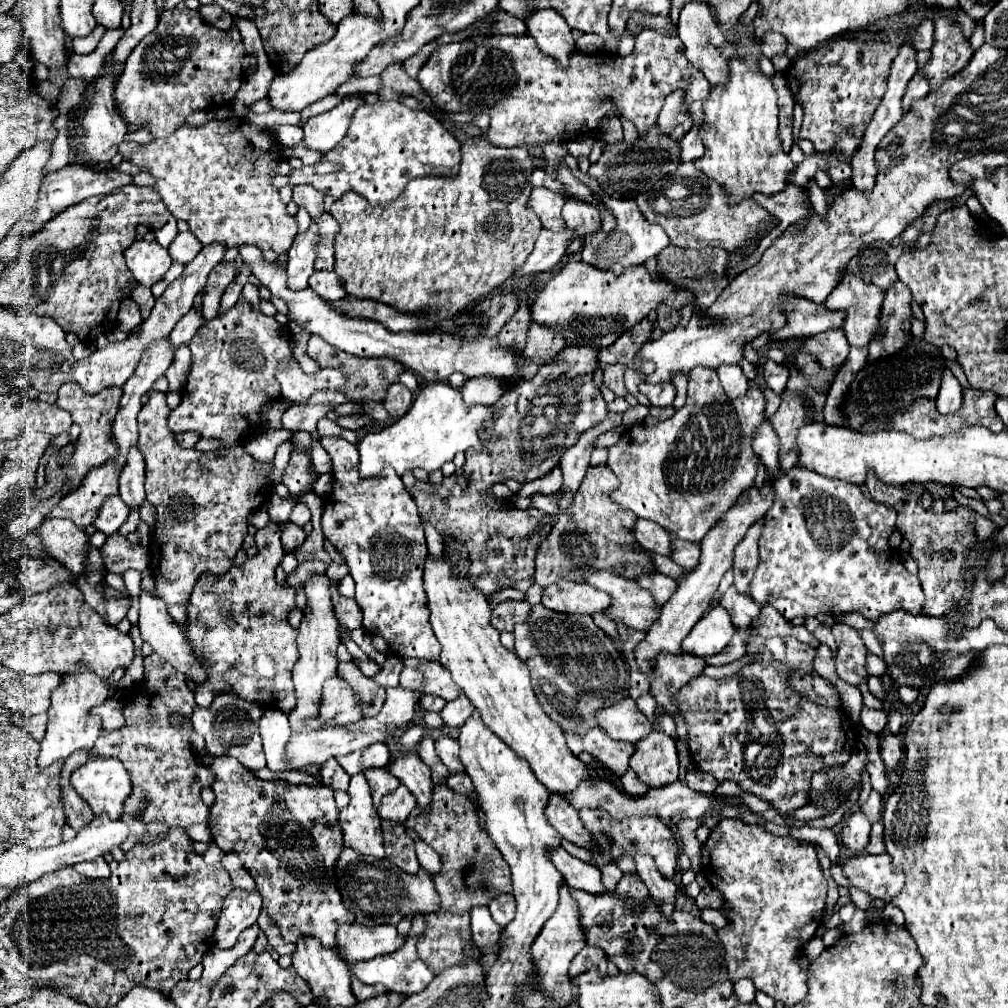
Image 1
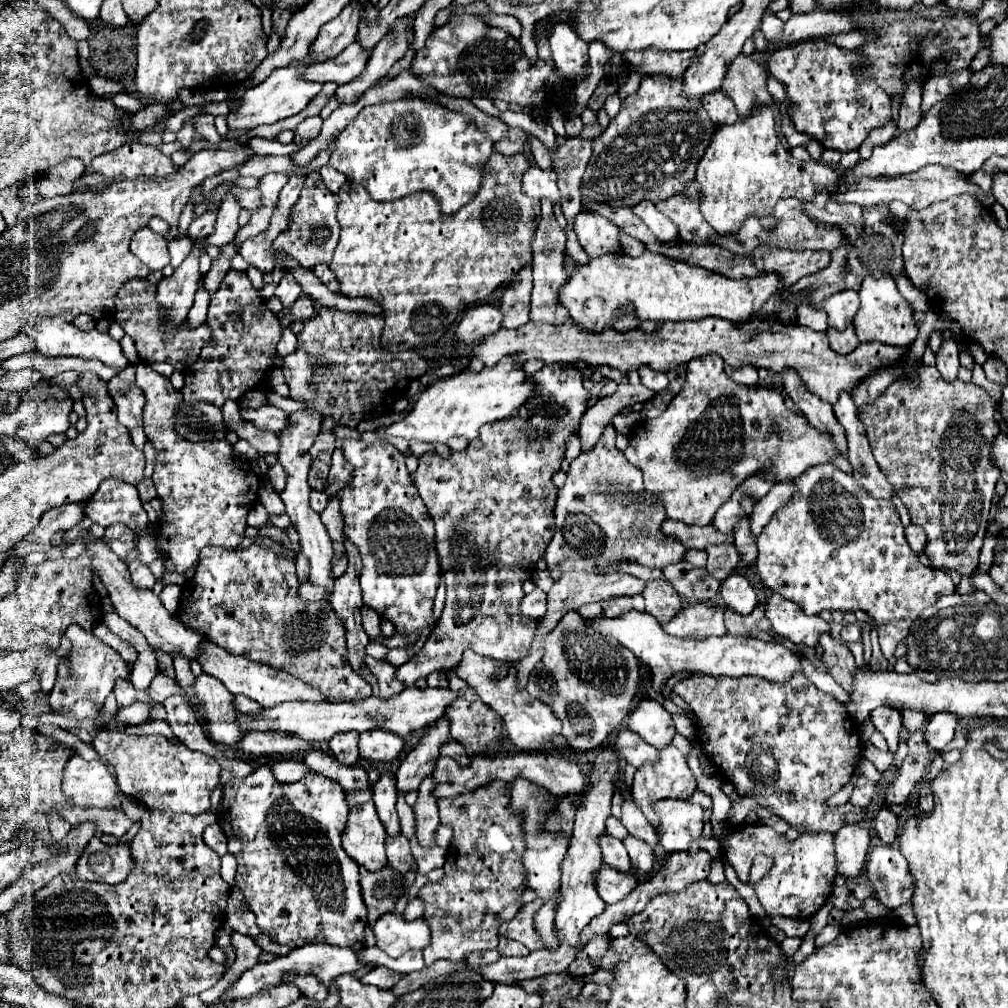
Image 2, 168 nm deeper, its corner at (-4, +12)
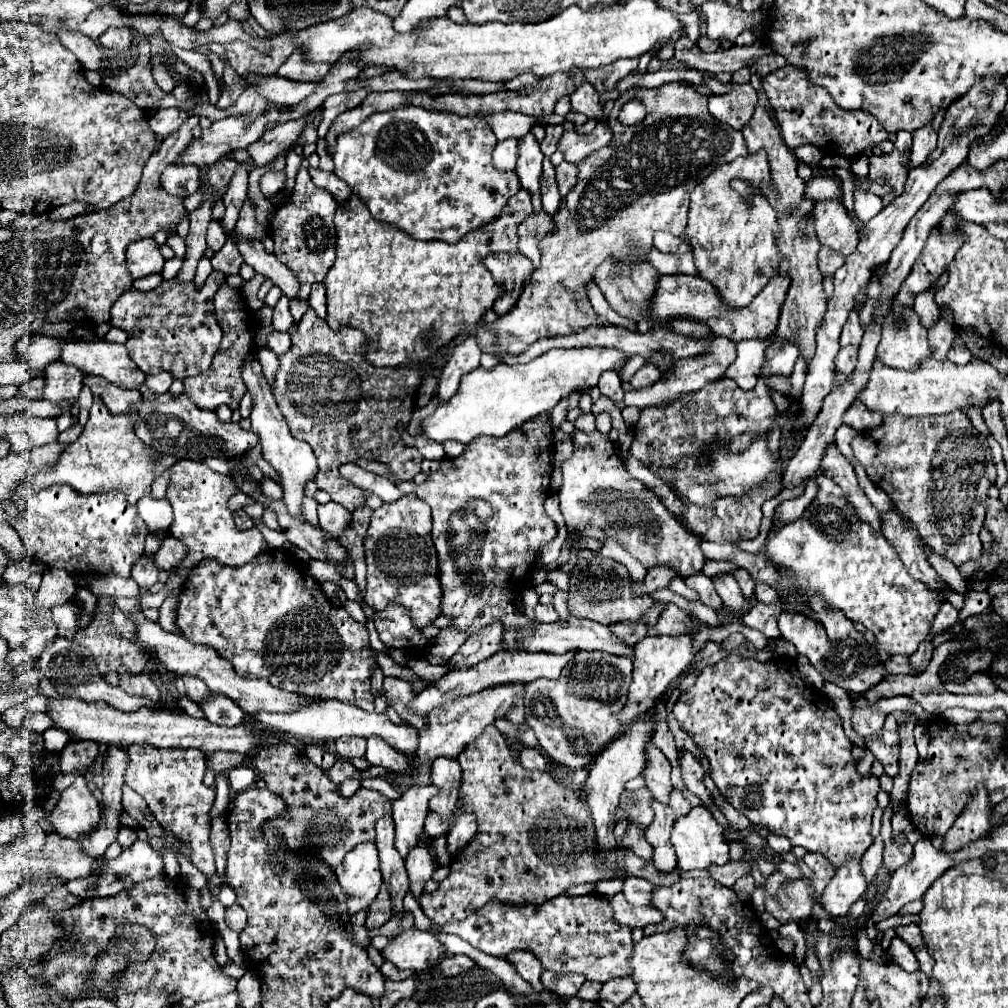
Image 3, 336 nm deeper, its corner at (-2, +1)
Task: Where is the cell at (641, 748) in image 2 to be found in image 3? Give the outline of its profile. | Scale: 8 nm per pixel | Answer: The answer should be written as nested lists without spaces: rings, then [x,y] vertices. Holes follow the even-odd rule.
[[[648,742],[646,744],[646,768],[642,770],[642,776],[644,776],[646,786],[652,792],[652,796],[662,802],[666,802],[670,786],[672,786],[672,782],[668,780],[668,766],[672,766],[672,764],[662,754],[662,750],[658,746],[654,746],[652,742]]]

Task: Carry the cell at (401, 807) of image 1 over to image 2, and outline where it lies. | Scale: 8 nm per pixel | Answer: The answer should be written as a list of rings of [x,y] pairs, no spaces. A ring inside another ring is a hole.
[[[442,717],[438,719],[428,733],[424,733],[418,741],[418,745],[402,759],[402,765],[396,771],[398,789],[408,793],[410,789],[418,789],[418,785],[424,781],[424,775],[432,775],[436,769],[436,759],[440,745],[450,743],[450,719]]]

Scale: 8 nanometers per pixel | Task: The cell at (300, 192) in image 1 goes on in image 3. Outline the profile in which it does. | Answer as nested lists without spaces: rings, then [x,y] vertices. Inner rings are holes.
[[[300,166],[296,174],[292,198],[288,200],[288,204],[274,210],[274,216],[270,220],[270,236],[274,240],[274,254],[278,256],[282,264],[290,266],[290,270],[298,274],[298,280],[302,282],[302,300],[308,298],[310,286],[314,282],[324,280],[326,272],[336,260],[336,230],[334,230],[336,208],[338,204],[332,198],[332,194],[324,188],[318,188],[312,182],[308,170]]]

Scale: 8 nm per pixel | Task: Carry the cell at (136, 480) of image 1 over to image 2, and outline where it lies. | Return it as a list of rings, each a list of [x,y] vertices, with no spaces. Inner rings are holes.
[[[128,367],[114,375],[108,381],[108,393],[114,399],[116,411],[118,411],[118,421],[128,427],[132,441],[138,449],[144,449],[144,421],[142,421],[142,409],[144,409],[144,393],[134,381],[134,367]]]

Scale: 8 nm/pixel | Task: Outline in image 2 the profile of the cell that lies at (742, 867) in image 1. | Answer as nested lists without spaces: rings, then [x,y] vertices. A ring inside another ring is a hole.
[[[758,823],[758,827],[746,827],[736,829],[728,839],[724,841],[724,859],[734,867],[738,873],[738,879],[742,883],[750,881],[750,869],[752,861],[758,853],[764,853],[774,859],[774,867],[770,873],[754,883],[754,891],[766,909],[770,917],[784,915],[792,919],[810,919],[830,897],[836,877],[836,857],[834,857],[834,837],[830,833],[818,833],[818,835],[800,835],[794,843],[786,841],[784,835],[778,835],[772,827]]]

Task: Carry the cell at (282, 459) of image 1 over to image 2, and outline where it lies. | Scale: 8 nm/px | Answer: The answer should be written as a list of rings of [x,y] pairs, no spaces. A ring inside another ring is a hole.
[[[276,463],[271,469],[268,469],[267,477],[274,490],[280,494],[286,485],[286,473],[280,463]]]

